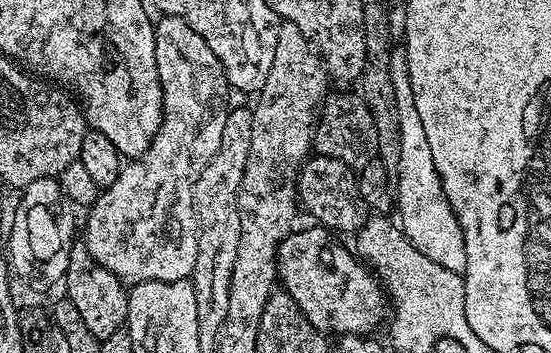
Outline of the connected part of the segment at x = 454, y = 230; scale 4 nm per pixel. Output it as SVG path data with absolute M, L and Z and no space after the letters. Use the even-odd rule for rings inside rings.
M401 46L394 47L391 54L391 86L395 86L395 101L399 110L400 147L397 152L400 159L395 177L395 212L401 215L399 227L419 254L427 254L431 262L439 262L439 266L446 270L463 274L467 270L463 230L447 202L441 179L435 170L435 158L431 158L427 133L423 131L423 122L419 122L419 110L415 110L415 100L411 94L407 54Z

